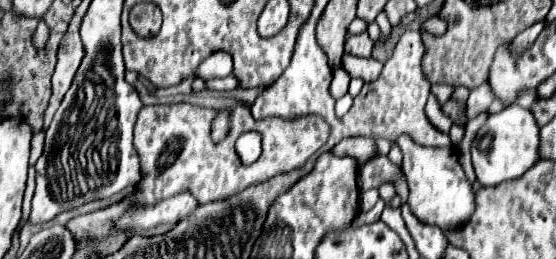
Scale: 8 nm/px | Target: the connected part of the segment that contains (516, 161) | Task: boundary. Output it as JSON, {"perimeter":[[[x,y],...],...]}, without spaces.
{"perimeter":[[[512,104],[498,114],[492,114],[472,142],[472,164],[476,180],[488,188],[508,180],[522,178],[540,160],[540,126],[530,110]]]}

